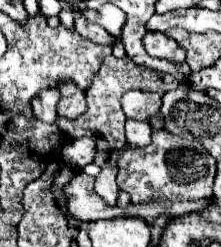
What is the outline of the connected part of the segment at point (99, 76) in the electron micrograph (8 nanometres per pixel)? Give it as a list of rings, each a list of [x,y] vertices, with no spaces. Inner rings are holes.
[[[110,55],[110,57],[104,57],[100,71],[94,75],[90,87],[86,89],[86,111],[82,115],[78,115],[76,119],[58,117],[56,125],[70,139],[80,139],[80,137],[92,135],[96,139],[106,141],[106,149],[120,149],[120,147],[124,147],[124,121],[126,121],[126,115],[120,109],[122,93],[128,89],[142,89],[142,91],[152,91],[152,93],[164,95],[166,91],[176,89],[176,87],[178,87],[178,81],[172,75],[164,75],[154,69],[140,67],[130,57],[116,59],[114,55]],[[84,131],[90,131],[90,133],[84,133]]]

